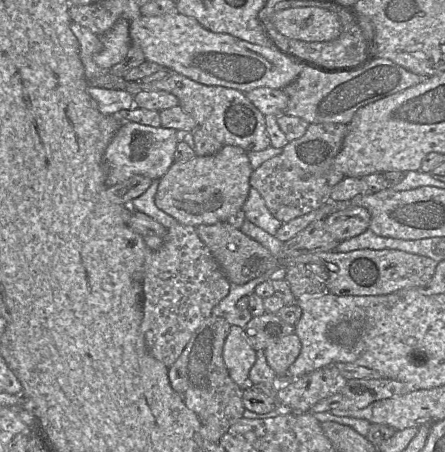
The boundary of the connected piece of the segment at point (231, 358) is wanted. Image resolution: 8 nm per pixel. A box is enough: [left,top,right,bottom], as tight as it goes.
[223,325,256,388]

